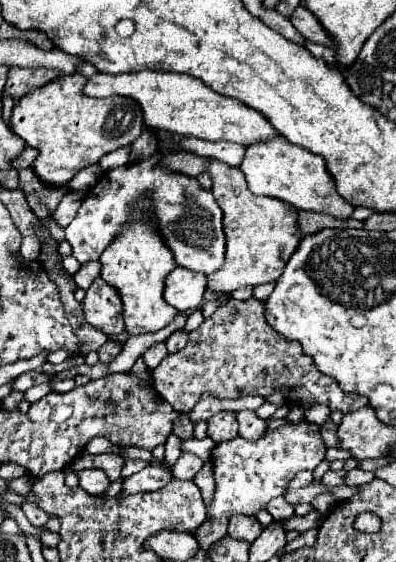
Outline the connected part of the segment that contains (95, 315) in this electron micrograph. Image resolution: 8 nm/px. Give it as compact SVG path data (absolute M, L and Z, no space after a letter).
M97 277L87 289L81 305L85 321L107 337L121 335L125 331L125 323L121 319L121 297L101 277Z

